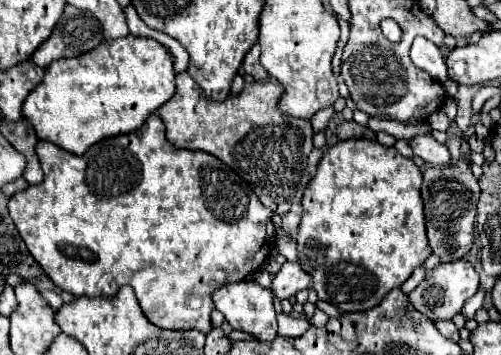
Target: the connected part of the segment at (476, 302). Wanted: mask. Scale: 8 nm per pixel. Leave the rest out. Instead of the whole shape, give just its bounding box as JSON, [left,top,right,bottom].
[461,287,485,319]

